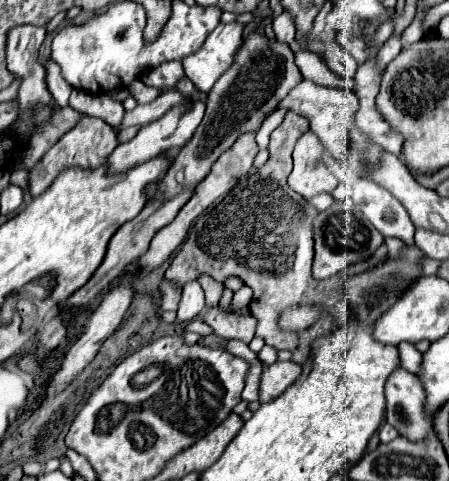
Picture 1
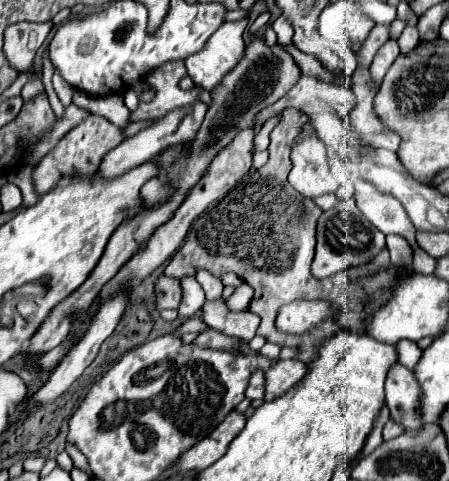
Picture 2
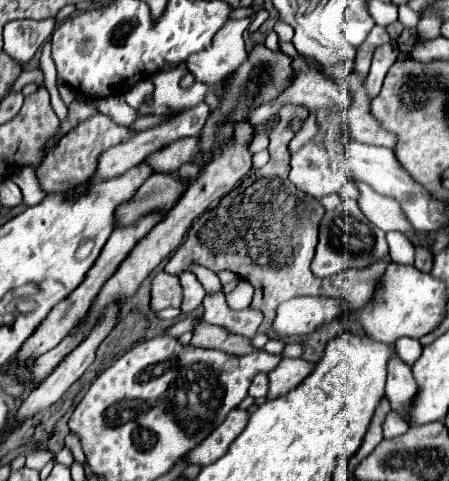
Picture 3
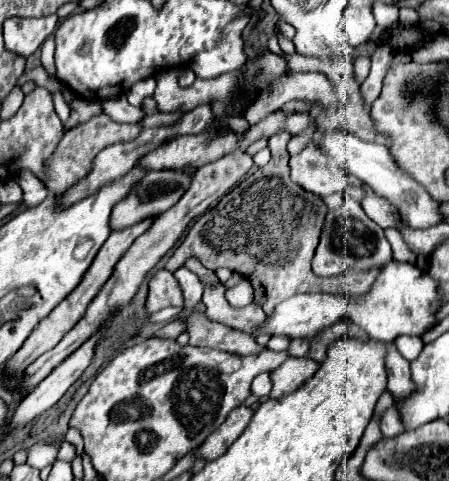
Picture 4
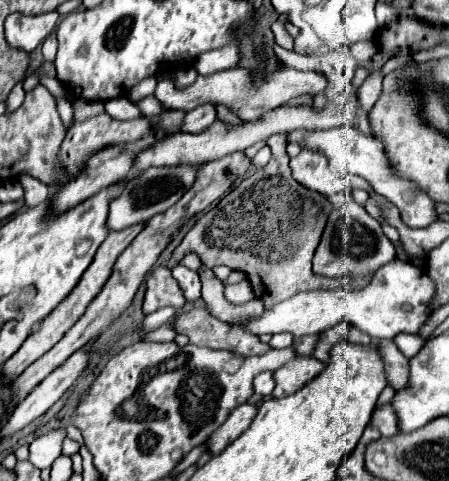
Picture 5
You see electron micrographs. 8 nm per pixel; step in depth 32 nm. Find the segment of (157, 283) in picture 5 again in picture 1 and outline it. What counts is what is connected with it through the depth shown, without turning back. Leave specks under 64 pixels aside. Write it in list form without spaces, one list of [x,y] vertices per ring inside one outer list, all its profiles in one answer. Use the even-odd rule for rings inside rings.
[[[164,280],[162,286],[162,310],[176,310],[178,308],[178,302],[180,302],[180,288],[174,284],[174,282],[168,282]]]

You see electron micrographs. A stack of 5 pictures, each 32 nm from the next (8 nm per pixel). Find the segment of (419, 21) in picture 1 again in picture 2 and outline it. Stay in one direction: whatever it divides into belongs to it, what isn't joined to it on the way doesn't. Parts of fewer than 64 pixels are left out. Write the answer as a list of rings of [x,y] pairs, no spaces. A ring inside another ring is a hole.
[[[406,26],[402,36],[398,38],[398,44],[400,44],[400,50],[402,52],[408,52],[410,48],[414,48],[416,44],[420,42],[420,32],[418,32],[418,26]]]

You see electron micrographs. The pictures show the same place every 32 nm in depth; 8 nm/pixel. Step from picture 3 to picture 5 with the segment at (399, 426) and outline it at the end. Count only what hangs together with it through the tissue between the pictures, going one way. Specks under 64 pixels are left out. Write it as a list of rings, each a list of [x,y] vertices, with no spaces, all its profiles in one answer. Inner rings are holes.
[[[384,406],[372,414],[372,424],[380,430],[382,436],[394,436],[400,432],[396,412],[392,406]]]

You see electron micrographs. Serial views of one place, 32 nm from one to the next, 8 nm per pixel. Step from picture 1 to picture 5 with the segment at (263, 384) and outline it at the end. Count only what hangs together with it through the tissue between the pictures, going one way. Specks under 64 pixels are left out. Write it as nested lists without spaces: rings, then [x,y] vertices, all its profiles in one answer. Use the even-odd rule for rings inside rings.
[[[296,356],[296,358],[292,358],[288,364],[280,366],[278,370],[274,370],[276,388],[274,388],[272,396],[274,398],[284,398],[288,394],[298,392],[322,368],[324,368],[324,364],[320,360],[316,360],[316,358],[310,358],[310,356]]]

